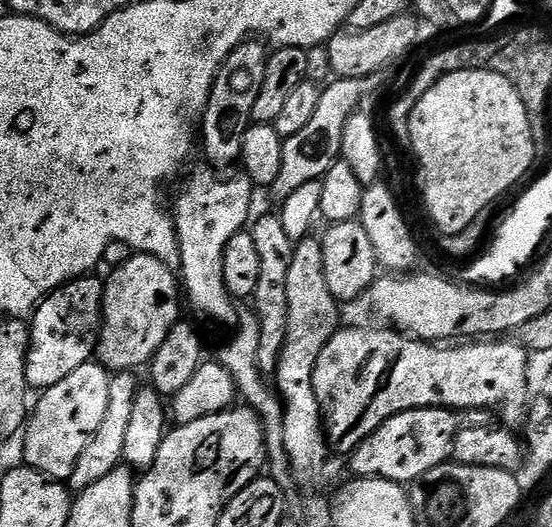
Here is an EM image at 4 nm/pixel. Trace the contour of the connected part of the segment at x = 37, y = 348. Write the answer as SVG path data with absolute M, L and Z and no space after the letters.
M84 276L66 282L59 286L52 294L48 294L38 306L35 313L29 319L31 327L31 343L25 360L25 380L32 391L42 392L53 388L60 380L65 380L81 364L92 361L96 357L99 348L99 332L103 324L103 288L104 279L96 276Z

